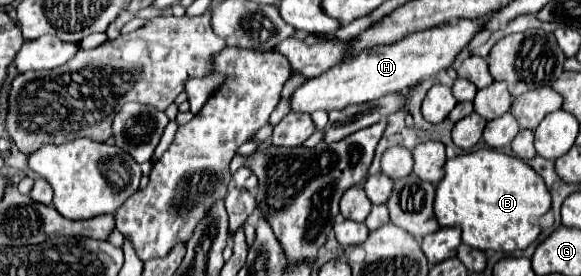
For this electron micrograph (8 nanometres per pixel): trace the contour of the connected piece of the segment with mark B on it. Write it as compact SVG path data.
M495 149L463 153L445 163L445 177L437 185L435 217L441 227L461 227L463 243L481 251L519 251L541 233L539 219L551 209L551 195L531 167Z

